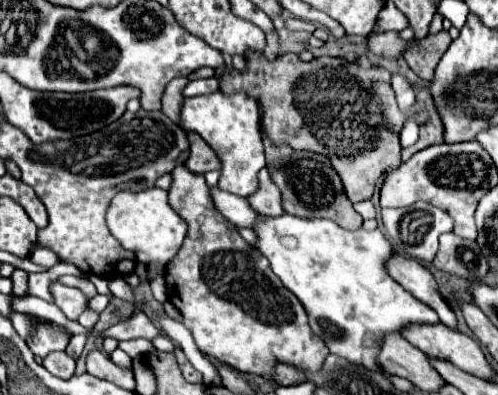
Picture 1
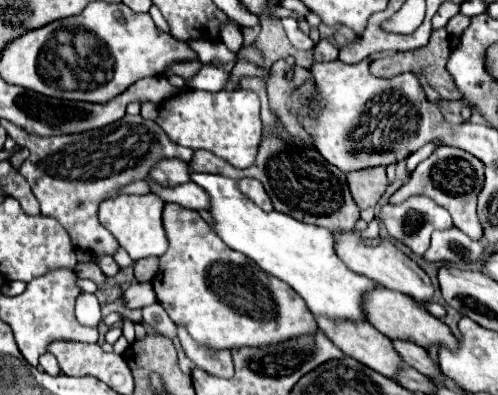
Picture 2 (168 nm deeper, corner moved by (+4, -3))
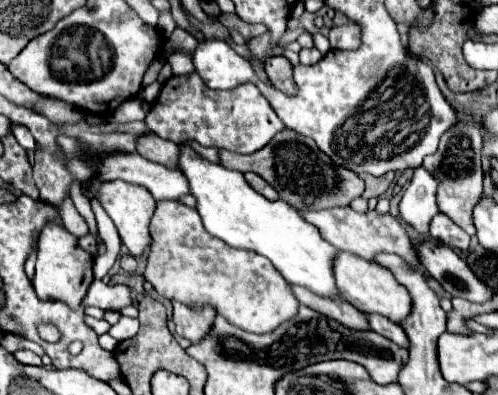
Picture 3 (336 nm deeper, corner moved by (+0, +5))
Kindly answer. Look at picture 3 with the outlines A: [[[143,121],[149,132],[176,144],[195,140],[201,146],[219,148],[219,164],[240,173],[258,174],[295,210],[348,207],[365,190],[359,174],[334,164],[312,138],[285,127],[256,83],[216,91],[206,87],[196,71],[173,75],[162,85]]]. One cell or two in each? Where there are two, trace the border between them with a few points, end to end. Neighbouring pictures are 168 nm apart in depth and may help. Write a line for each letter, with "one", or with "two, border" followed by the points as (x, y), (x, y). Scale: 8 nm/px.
A: two, border (284, 127), (265, 144), (251, 153), (242, 154), (224, 148), (219, 149)

